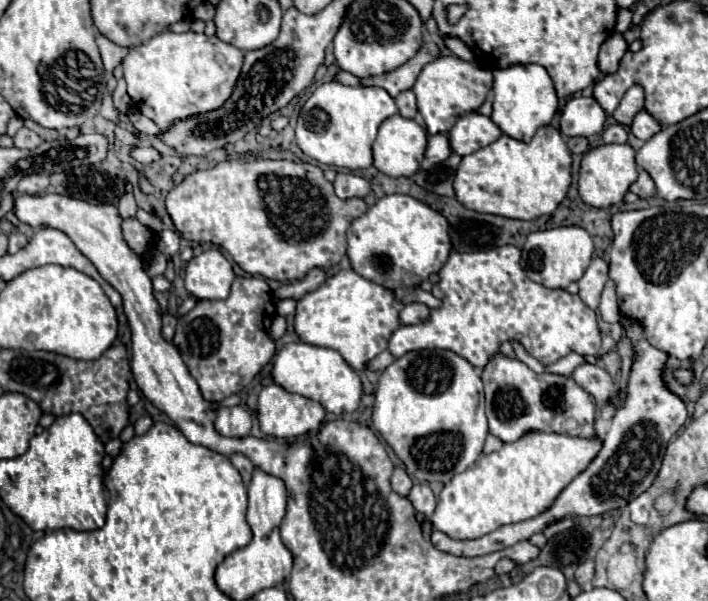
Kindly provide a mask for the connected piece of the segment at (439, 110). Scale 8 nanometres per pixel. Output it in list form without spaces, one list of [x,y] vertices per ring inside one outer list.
[[[438,56],[438,60],[432,60],[430,64],[426,64],[426,68],[422,68],[412,90],[416,94],[418,112],[422,114],[428,132],[442,134],[448,132],[460,116],[476,112],[486,100],[490,86],[492,72],[488,68],[476,62],[464,62],[458,56]]]

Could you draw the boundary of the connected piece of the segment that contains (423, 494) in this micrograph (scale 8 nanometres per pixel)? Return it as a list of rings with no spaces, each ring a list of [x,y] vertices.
[[[414,484],[412,490],[410,490],[410,494],[408,494],[408,500],[412,502],[412,506],[418,512],[422,512],[424,516],[432,516],[434,504],[436,504],[436,496],[430,490],[428,484]]]

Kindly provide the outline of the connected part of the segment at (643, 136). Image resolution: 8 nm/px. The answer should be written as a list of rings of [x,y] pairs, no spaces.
[[[642,110],[642,112],[636,114],[630,130],[632,130],[632,134],[634,134],[636,138],[640,138],[640,140],[650,140],[656,132],[662,130],[662,126],[660,126],[660,122],[658,122],[654,116],[650,116],[646,110]]]

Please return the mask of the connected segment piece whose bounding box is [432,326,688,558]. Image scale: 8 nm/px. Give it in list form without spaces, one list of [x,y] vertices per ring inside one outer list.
[[[626,326],[626,330],[628,330],[628,336],[634,342],[634,350],[636,350],[636,360],[634,360],[630,382],[628,382],[628,396],[626,396],[624,406],[614,414],[612,426],[604,438],[604,446],[600,450],[600,454],[592,460],[592,464],[582,474],[578,474],[562,490],[562,494],[556,498],[556,502],[540,516],[526,520],[526,522],[502,526],[502,528],[498,528],[482,538],[476,538],[476,540],[452,540],[444,532],[434,530],[432,544],[438,550],[450,552],[454,556],[470,556],[470,558],[498,552],[498,550],[514,546],[520,540],[528,540],[530,536],[544,532],[544,528],[548,528],[550,524],[558,522],[562,518],[600,516],[610,510],[620,510],[630,500],[638,498],[640,494],[644,494],[650,488],[650,484],[654,482],[654,478],[662,466],[666,444],[684,426],[688,416],[686,416],[684,402],[664,388],[662,366],[666,362],[666,354],[646,342],[640,326]]]

